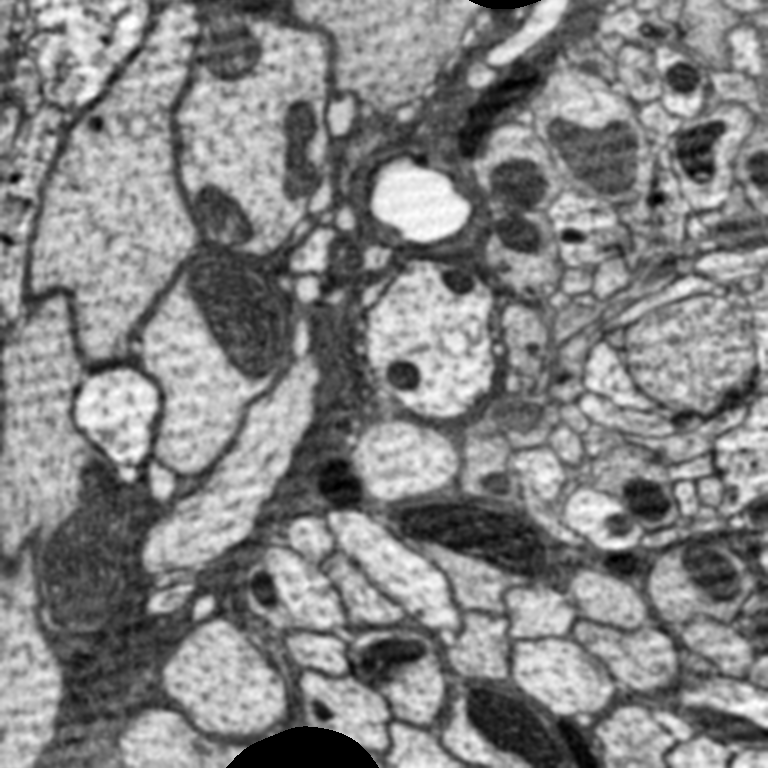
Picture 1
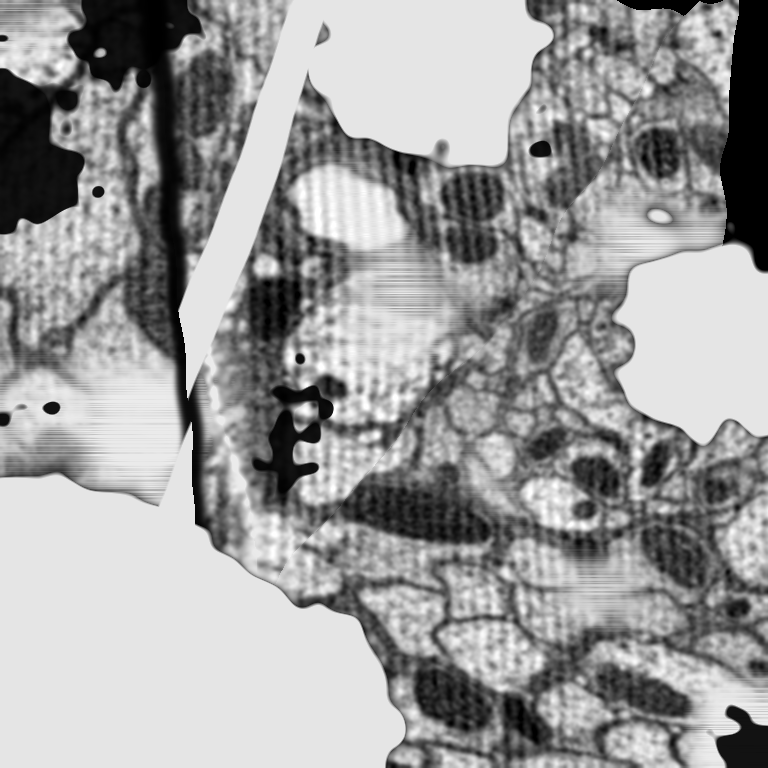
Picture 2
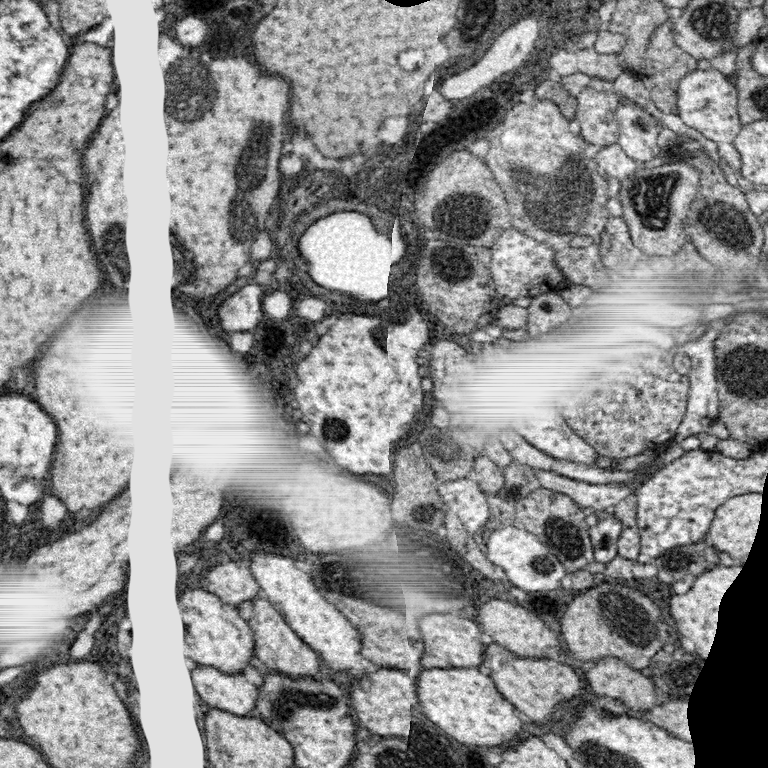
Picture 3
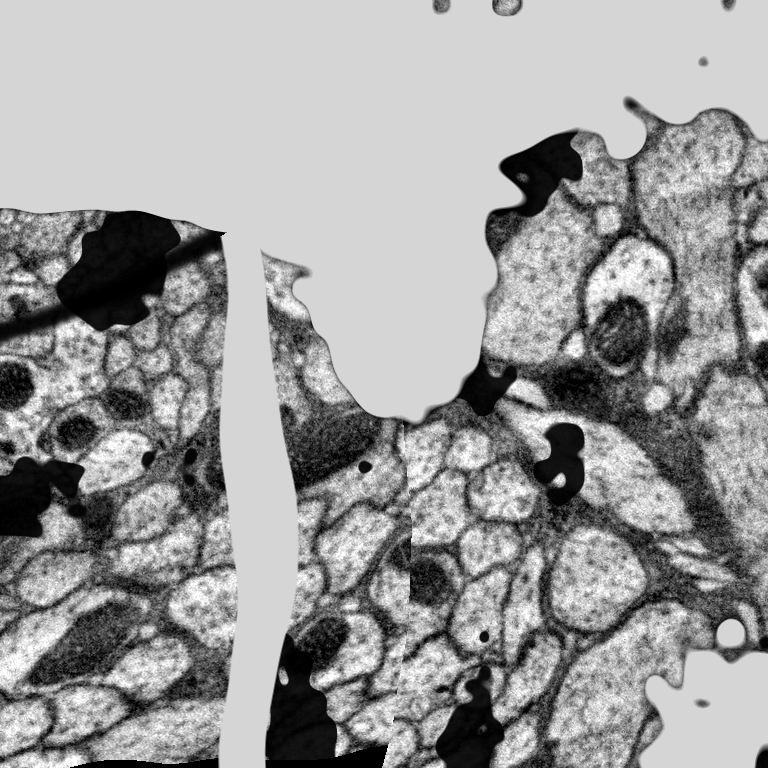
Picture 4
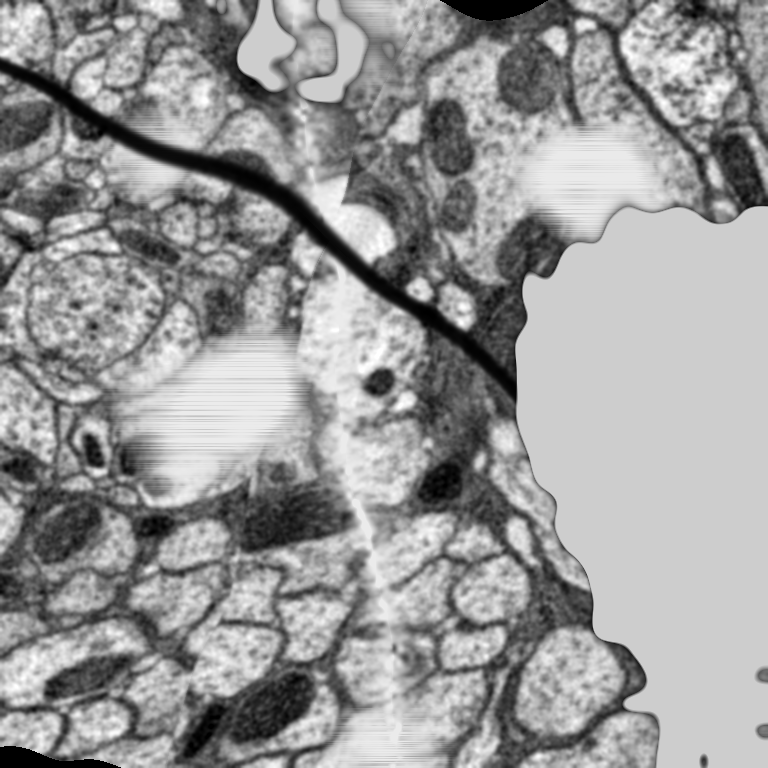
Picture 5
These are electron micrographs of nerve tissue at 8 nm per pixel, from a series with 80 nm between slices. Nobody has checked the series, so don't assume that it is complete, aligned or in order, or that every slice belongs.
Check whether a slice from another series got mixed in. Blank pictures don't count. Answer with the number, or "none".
none

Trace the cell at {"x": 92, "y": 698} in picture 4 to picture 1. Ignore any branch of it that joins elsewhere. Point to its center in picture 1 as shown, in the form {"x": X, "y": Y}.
{"x": 705, "y": 760}

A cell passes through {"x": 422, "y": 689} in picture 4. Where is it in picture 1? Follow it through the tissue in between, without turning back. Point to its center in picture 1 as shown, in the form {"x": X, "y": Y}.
{"x": 416, "y": 753}

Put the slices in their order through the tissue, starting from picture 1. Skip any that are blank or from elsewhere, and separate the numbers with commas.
1, 3, 5, 2, 4

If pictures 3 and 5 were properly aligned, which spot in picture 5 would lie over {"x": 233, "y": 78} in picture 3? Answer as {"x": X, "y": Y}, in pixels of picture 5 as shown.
{"x": 480, "y": 70}

